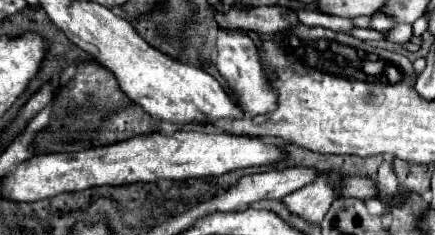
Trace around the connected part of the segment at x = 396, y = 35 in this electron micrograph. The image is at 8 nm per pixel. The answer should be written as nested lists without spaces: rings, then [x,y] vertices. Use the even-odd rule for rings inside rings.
[[[397,24],[397,26],[393,26],[387,32],[387,36],[385,36],[385,40],[397,42],[397,44],[405,44],[409,38],[411,38],[411,26],[409,24]]]

